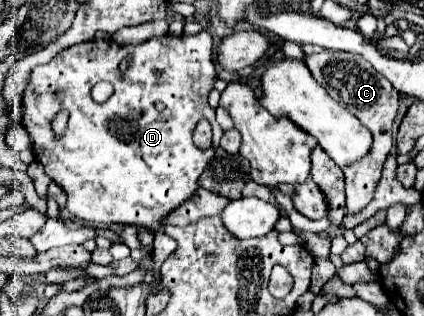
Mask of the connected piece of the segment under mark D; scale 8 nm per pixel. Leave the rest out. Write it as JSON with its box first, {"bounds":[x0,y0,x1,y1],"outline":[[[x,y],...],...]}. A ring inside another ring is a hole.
{"bounds":[20,30,222,230],"outline":[[[202,30],[196,36],[180,38],[166,34],[138,46],[122,46],[114,40],[90,40],[70,46],[48,64],[32,68],[28,84],[20,96],[24,108],[22,126],[32,138],[36,162],[40,162],[44,172],[66,192],[66,208],[72,216],[96,226],[134,224],[148,230],[162,230],[162,218],[194,194],[198,188],[198,176],[214,158],[214,148],[222,138],[214,110],[208,106],[208,92],[218,78],[212,54],[212,36]],[[124,58],[130,60],[126,78],[122,78],[118,70]],[[102,80],[114,86],[114,94],[106,102],[98,104],[92,100],[90,90]],[[156,102],[166,104],[164,112],[156,110]],[[60,110],[68,110],[70,116],[64,134],[56,138],[52,132],[52,120]],[[200,120],[208,120],[210,126],[214,126],[214,146],[208,150],[196,148],[192,142],[194,128]]]}

